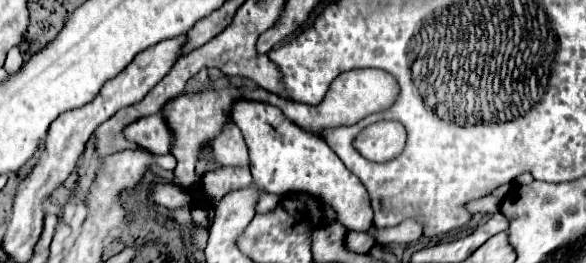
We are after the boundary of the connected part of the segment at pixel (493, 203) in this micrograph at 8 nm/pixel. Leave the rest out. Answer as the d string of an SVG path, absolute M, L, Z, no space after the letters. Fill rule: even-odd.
M488 195L488 197L484 197L484 199L478 199L478 201L472 201L470 205L468 205L468 211L472 213L482 213L482 215L494 215L494 213L498 213L500 209L500 197L494 197L494 195Z

